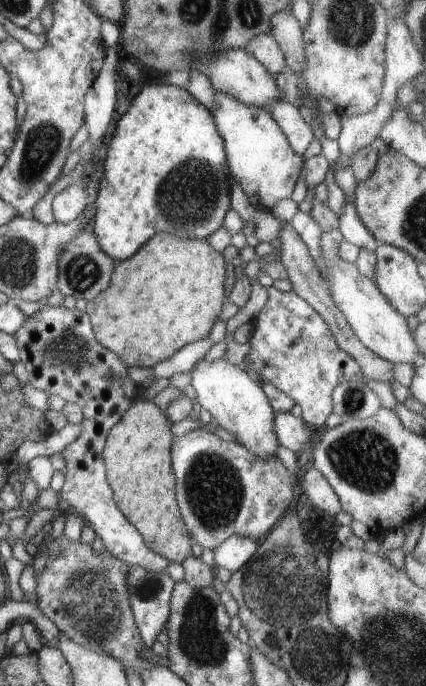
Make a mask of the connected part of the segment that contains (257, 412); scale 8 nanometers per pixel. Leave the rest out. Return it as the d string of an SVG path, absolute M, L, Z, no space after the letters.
M202 358L188 374L196 393L194 402L212 415L215 424L233 434L241 446L256 455L276 456L279 443L273 430L274 410L258 380L252 379L246 368L234 366L223 358L212 362Z

